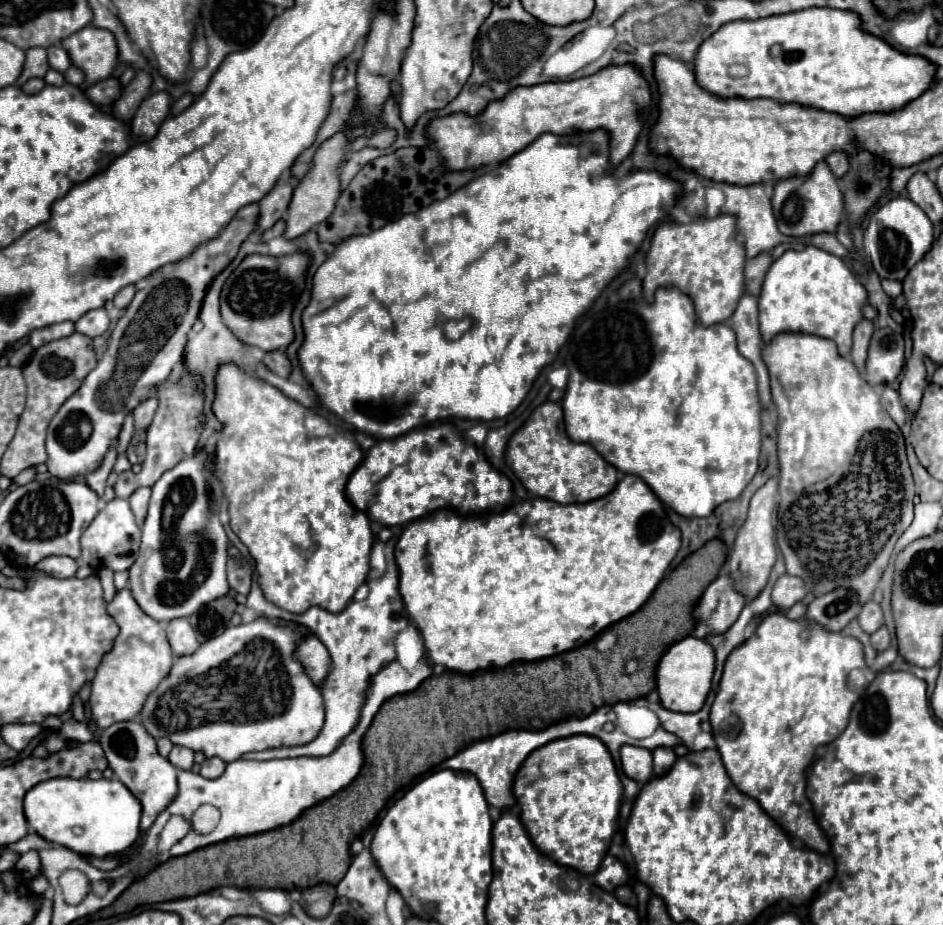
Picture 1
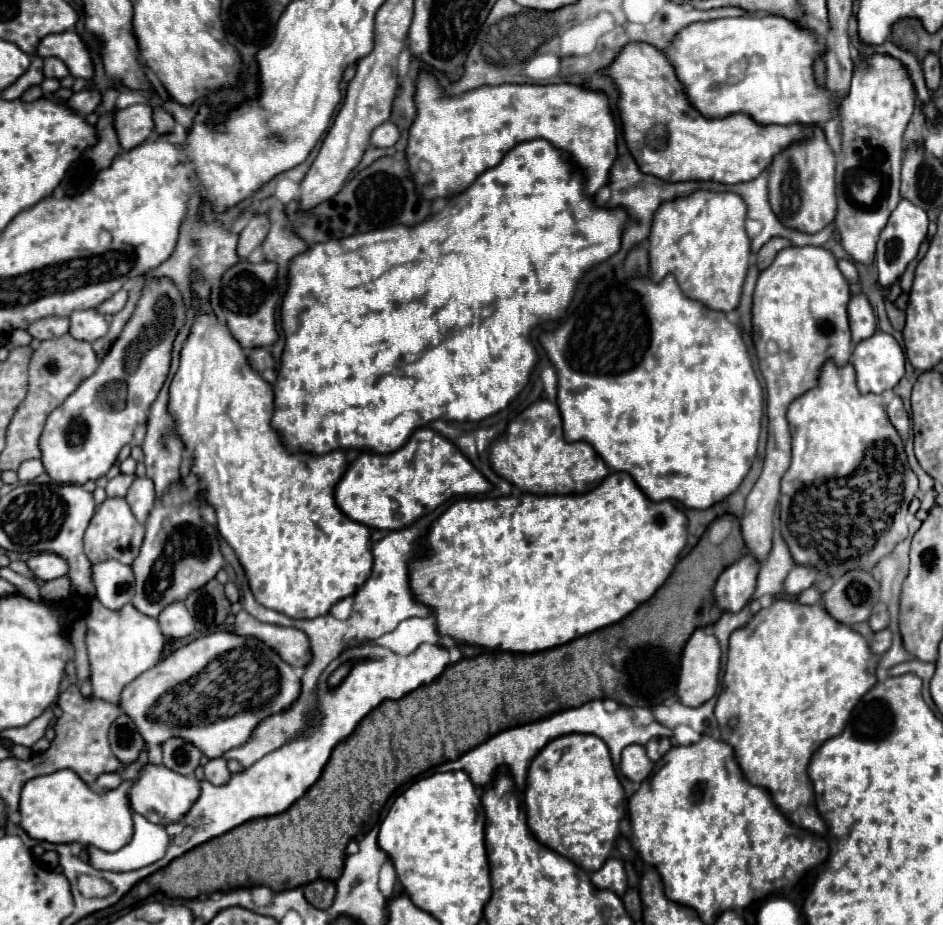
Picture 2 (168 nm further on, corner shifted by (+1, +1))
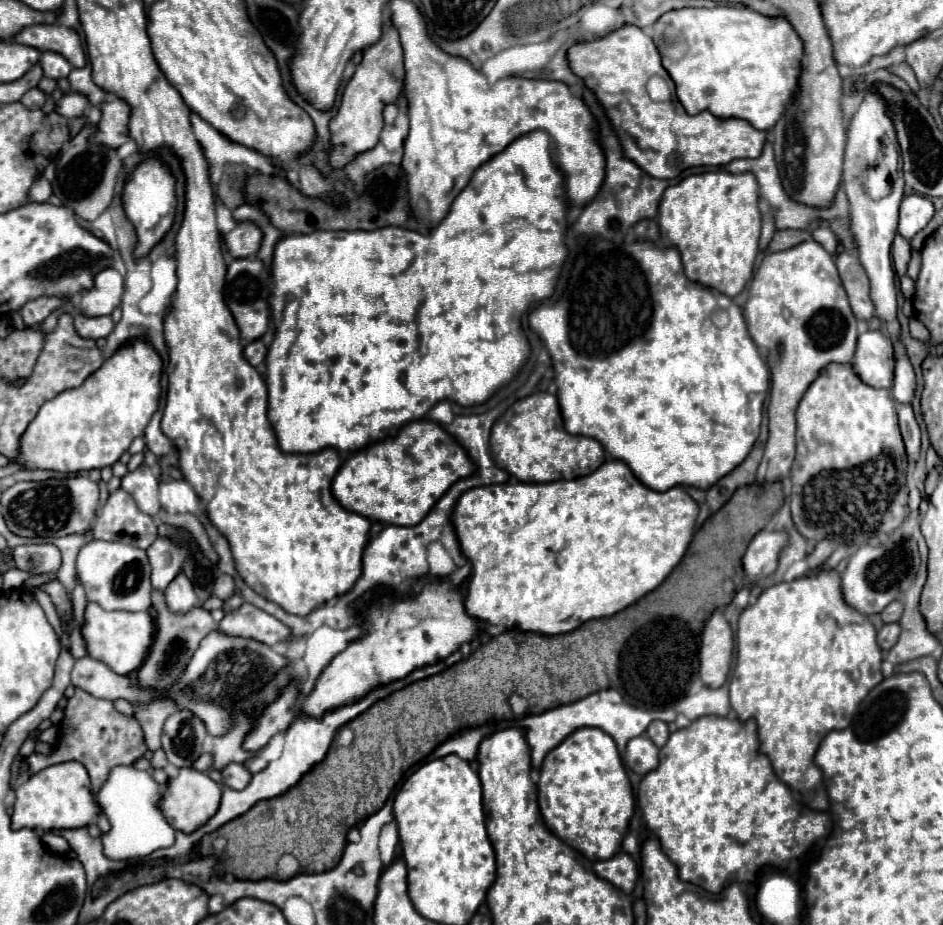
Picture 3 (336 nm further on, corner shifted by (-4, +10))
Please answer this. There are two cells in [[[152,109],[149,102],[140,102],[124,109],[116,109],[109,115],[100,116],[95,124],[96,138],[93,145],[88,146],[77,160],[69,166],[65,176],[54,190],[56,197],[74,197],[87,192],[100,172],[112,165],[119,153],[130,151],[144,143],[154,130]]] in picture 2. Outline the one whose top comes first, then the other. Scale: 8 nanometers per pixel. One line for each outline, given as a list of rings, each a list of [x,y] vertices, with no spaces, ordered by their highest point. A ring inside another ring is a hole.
[[[149,102],[113,110],[113,130],[122,152],[138,147],[151,135],[154,130],[152,115]]]
[[[113,112],[100,116],[95,124],[96,138],[77,160],[69,166],[65,176],[54,190],[56,197],[74,197],[87,192],[100,172],[112,165],[115,157],[122,153],[117,135],[113,130]]]

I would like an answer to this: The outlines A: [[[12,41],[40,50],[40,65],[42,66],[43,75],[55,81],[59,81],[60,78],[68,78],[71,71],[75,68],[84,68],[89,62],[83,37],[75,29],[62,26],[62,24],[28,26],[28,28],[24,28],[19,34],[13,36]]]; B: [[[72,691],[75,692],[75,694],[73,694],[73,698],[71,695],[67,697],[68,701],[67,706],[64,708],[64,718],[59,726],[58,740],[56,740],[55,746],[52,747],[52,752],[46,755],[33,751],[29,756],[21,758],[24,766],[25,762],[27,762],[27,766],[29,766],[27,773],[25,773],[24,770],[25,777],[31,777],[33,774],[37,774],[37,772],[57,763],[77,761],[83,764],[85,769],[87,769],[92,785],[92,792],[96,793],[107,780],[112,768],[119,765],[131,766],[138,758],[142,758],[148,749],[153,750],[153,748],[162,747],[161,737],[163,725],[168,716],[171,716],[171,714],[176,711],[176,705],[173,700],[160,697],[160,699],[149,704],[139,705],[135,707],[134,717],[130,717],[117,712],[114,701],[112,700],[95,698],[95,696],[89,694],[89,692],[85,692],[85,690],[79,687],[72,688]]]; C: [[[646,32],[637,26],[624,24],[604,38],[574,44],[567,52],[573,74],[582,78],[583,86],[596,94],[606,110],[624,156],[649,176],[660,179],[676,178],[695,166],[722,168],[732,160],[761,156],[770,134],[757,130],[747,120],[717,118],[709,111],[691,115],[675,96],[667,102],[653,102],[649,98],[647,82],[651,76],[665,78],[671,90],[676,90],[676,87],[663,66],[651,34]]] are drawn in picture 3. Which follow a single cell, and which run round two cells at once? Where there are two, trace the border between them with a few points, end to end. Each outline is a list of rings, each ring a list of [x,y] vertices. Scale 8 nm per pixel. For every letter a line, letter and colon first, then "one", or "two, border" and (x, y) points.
A: two, border (41, 53), (46, 50), (56, 51), (74, 68)
B: two, border (134, 716), (141, 728), (144, 744), (148, 748)
C: one

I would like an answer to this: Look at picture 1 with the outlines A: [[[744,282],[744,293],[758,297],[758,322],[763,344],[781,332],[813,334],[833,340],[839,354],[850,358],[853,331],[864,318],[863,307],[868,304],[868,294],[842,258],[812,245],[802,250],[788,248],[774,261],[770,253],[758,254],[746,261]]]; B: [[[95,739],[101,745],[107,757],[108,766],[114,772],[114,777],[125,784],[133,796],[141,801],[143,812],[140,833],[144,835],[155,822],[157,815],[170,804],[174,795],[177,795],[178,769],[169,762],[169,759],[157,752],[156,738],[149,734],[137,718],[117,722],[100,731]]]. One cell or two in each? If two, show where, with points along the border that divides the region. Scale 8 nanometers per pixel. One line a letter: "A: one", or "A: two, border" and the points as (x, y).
A: two, border (773, 261), (764, 275), (758, 296)
B: one

